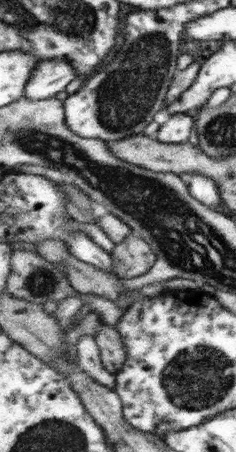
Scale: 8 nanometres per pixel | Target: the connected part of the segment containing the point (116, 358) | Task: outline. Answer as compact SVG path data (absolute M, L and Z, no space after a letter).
M104 322L98 328L98 333L94 334L95 342L99 345L100 354L105 368L117 374L126 361L126 346L122 336L115 326L108 325Z

